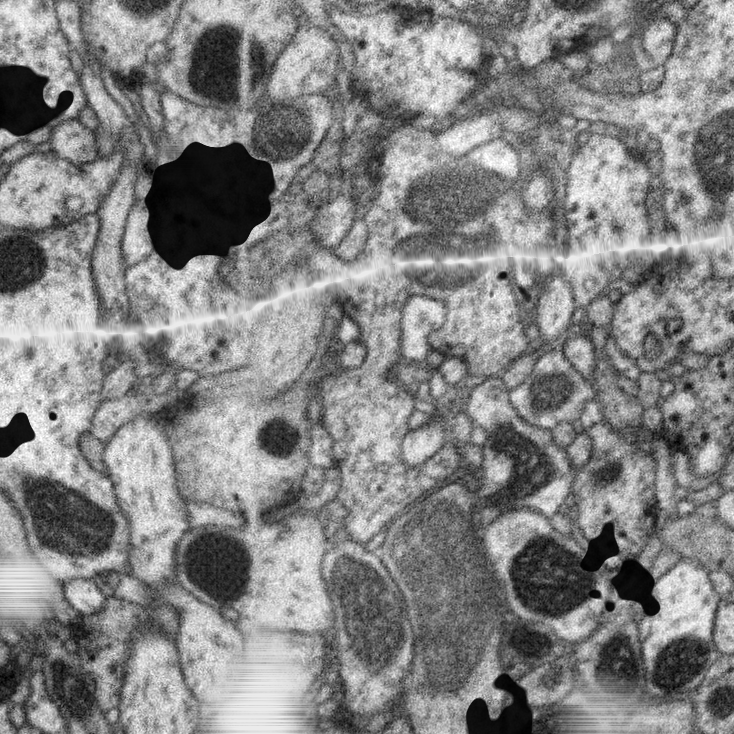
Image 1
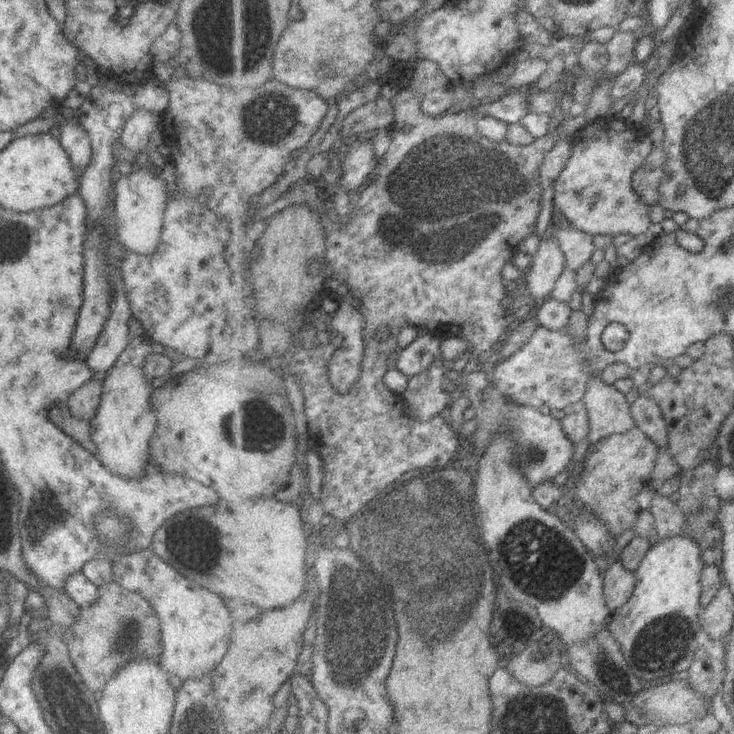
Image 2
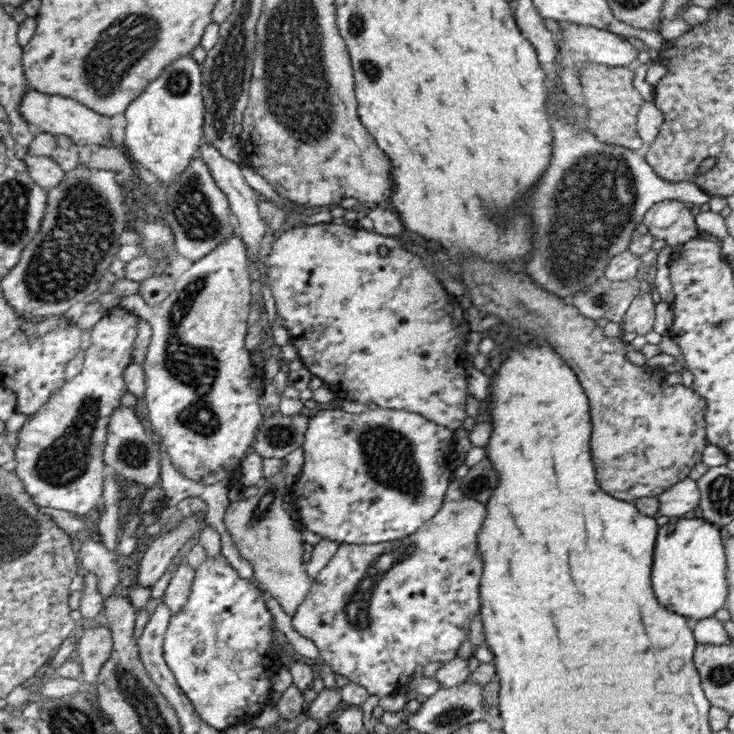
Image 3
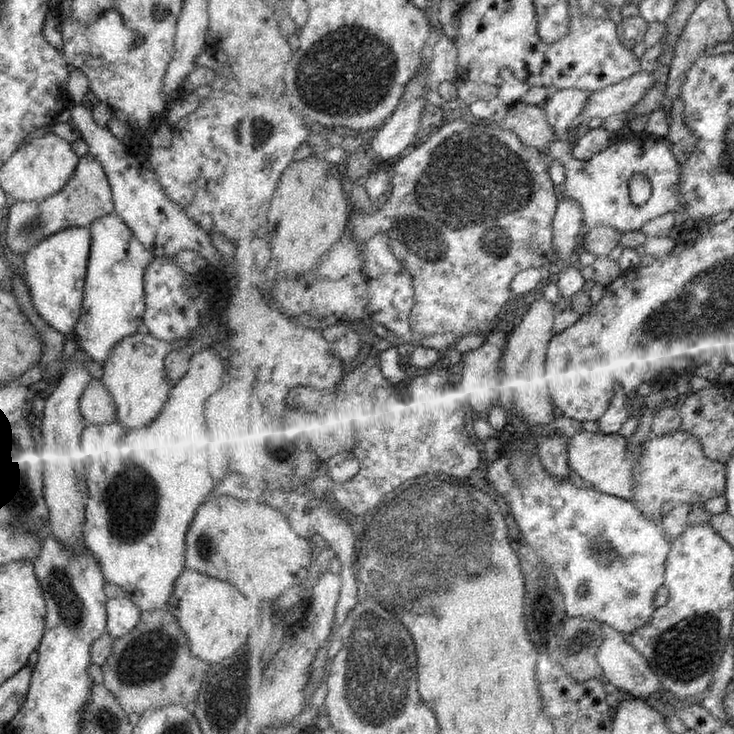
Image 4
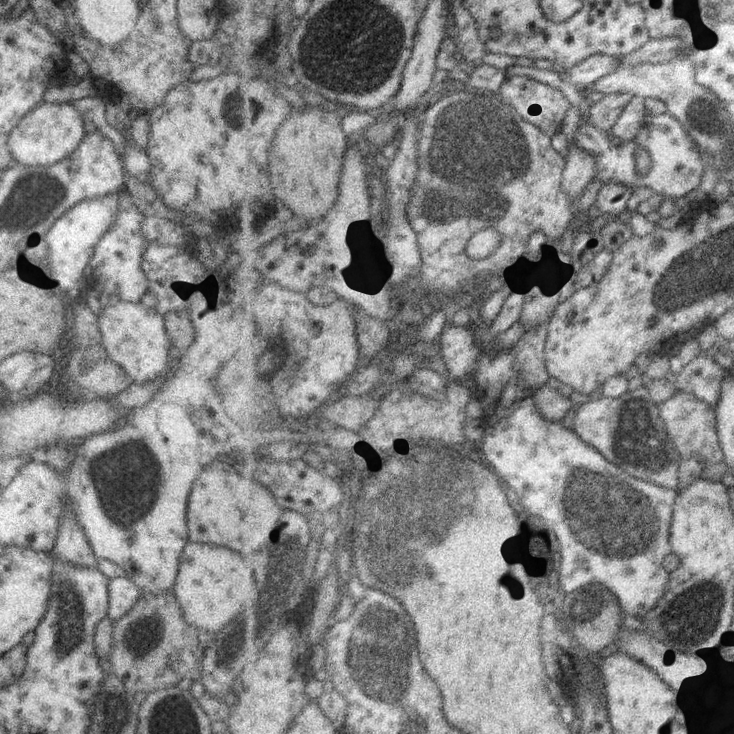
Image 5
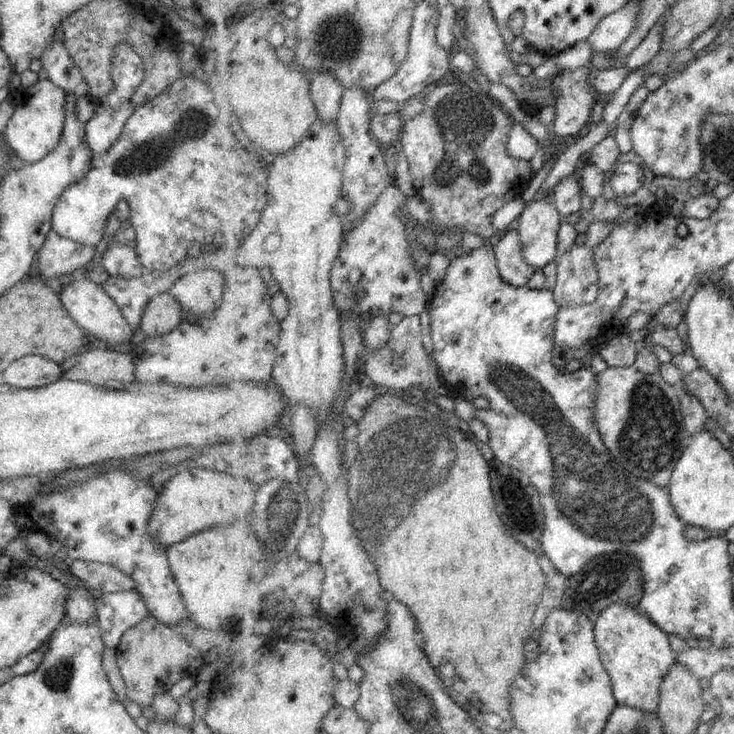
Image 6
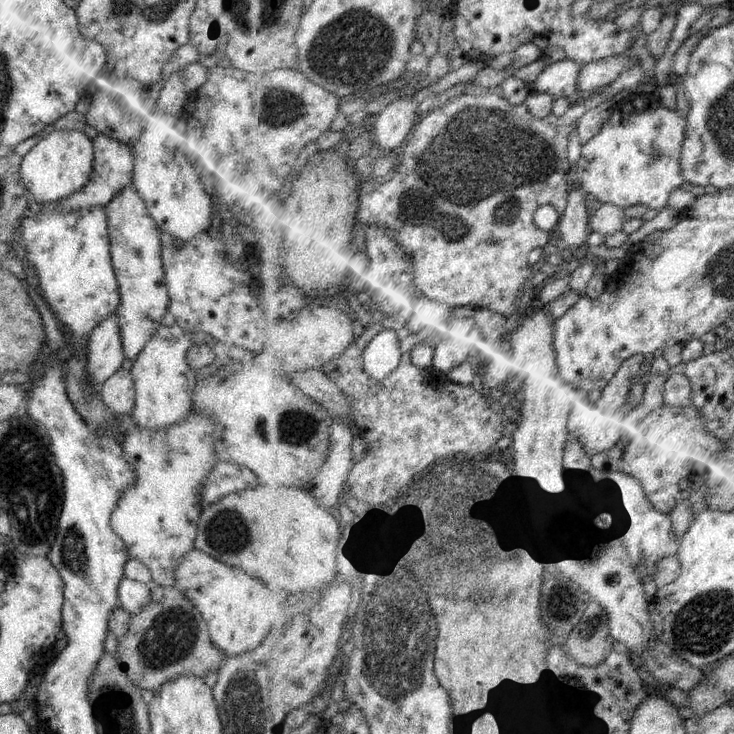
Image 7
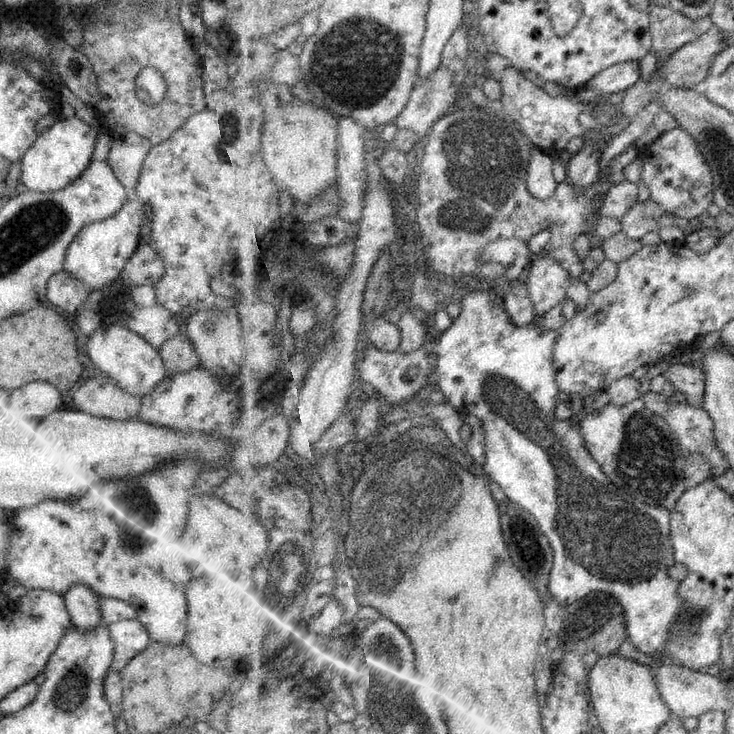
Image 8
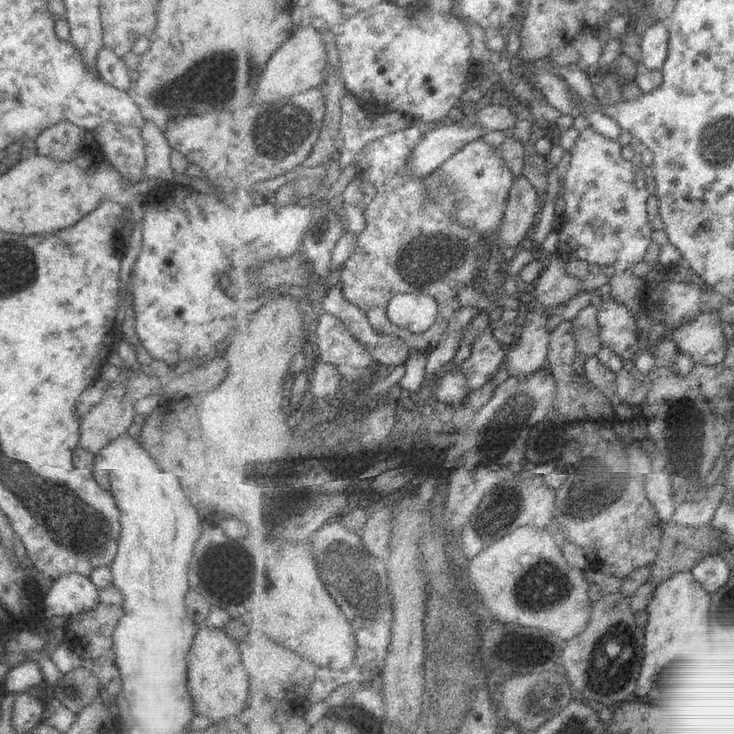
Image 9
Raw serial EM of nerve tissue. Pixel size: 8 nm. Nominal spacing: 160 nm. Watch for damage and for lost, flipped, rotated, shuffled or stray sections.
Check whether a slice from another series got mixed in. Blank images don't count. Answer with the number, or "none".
3

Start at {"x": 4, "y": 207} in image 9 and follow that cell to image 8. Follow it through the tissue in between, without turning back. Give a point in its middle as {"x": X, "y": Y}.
{"x": 57, "y": 156}

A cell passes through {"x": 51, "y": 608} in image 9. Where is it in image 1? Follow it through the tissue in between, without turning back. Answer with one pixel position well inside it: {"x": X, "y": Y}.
{"x": 84, "y": 595}

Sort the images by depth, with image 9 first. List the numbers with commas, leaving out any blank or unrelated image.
9, 1, 2, 7, 4, 5, 8, 6

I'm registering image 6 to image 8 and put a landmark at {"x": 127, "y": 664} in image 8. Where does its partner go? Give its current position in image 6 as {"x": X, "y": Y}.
{"x": 119, "y": 630}

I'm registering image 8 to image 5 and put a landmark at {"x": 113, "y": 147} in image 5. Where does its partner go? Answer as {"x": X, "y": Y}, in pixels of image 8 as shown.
{"x": 115, "y": 180}

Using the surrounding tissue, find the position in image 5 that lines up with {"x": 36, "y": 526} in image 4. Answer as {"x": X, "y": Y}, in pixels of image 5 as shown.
{"x": 31, "y": 502}

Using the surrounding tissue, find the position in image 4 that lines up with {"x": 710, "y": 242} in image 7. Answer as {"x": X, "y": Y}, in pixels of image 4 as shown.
{"x": 695, "y": 277}

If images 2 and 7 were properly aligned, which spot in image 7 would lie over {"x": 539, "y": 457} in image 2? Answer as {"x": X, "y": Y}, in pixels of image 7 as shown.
{"x": 575, "y": 444}

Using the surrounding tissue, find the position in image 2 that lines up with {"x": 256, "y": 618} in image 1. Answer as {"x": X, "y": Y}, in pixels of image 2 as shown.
{"x": 237, "y": 606}

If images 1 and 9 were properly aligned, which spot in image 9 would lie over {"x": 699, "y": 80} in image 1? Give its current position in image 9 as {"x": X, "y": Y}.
{"x": 696, "y": 79}

